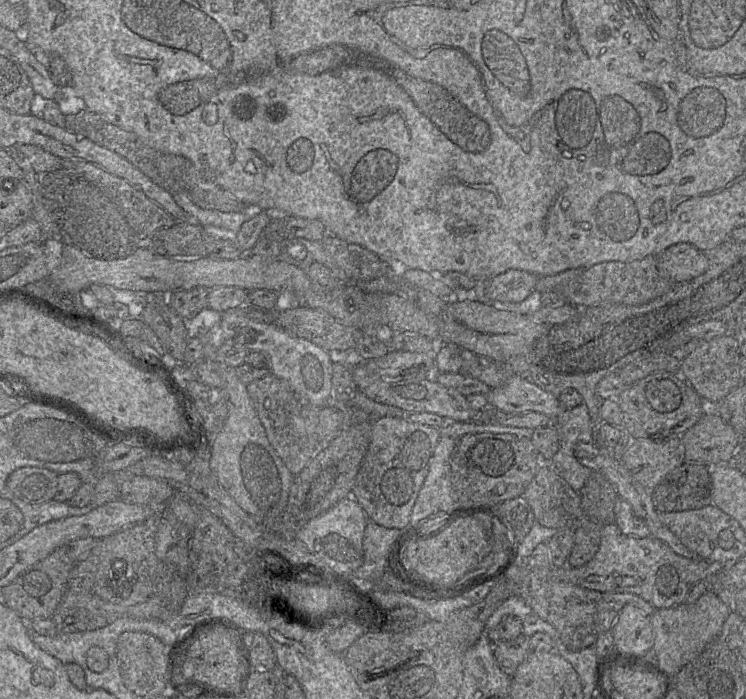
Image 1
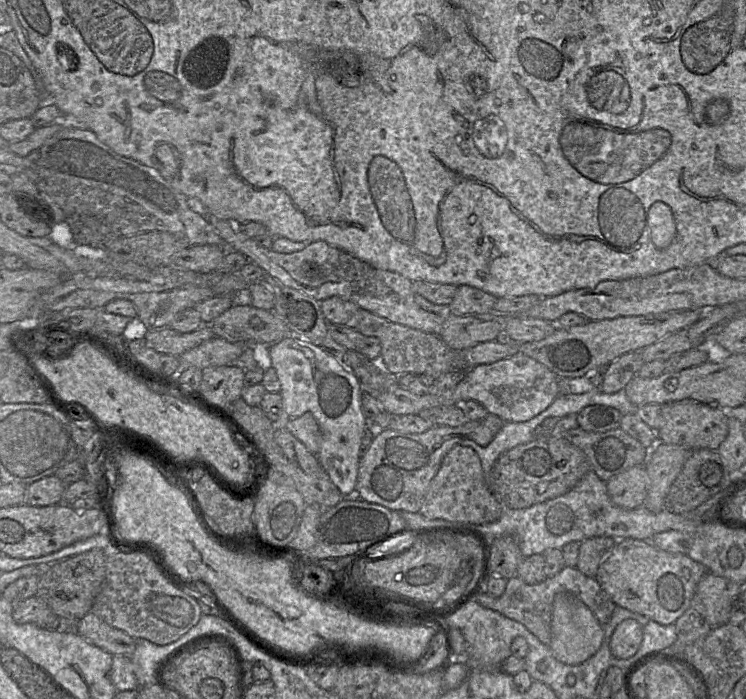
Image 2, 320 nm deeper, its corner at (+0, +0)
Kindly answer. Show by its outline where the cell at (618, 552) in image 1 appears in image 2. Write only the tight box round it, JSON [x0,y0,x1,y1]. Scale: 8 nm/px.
[595,539,708,625]

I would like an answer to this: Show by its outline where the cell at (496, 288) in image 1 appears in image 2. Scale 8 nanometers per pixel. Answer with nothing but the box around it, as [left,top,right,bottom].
[449,286,497,316]

